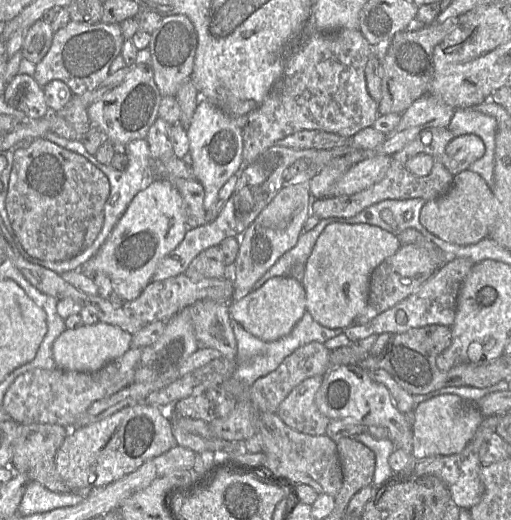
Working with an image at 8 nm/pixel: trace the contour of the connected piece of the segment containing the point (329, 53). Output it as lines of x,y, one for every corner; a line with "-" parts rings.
338,29
311,35
287,59
281,76
274,82
263,102
248,115
243,128
243,163
257,159
268,148
300,130
321,130
352,138
356,133
373,126
378,116
378,103
368,92
365,68
371,45
359,29

